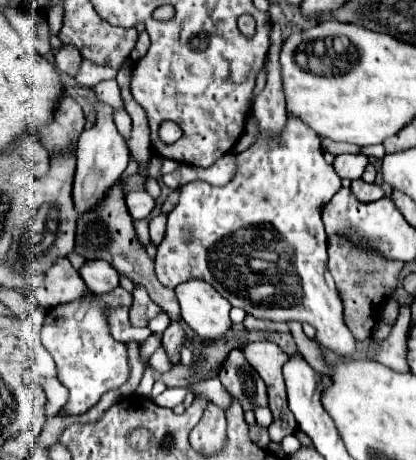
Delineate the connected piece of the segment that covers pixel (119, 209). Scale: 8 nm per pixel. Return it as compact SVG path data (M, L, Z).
M113 185L111 191L107 193L107 199L93 211L77 219L77 239L75 239L75 251L81 253L85 259L105 259L109 261L117 271L127 275L129 279L145 285L149 297L171 317L171 325L163 333L163 347L169 355L171 361L179 361L181 349L185 345L185 331L181 325L181 313L179 313L179 303L177 295L173 289L165 287L159 283L155 275L155 261L151 259L144 247L139 247L135 241L135 231L133 231L133 219L127 211L125 197L119 185Z

